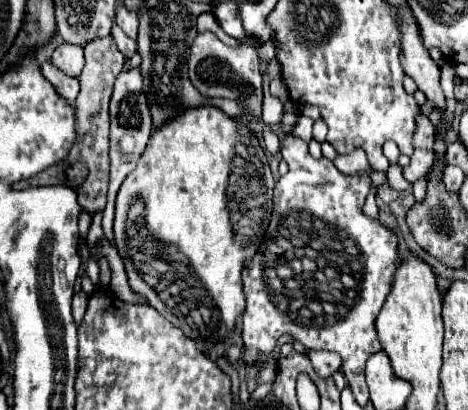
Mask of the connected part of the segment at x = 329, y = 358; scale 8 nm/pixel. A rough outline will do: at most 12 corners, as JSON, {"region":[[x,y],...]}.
{"region":[[310,351],[308,359],[320,377],[340,369],[340,355]]}

